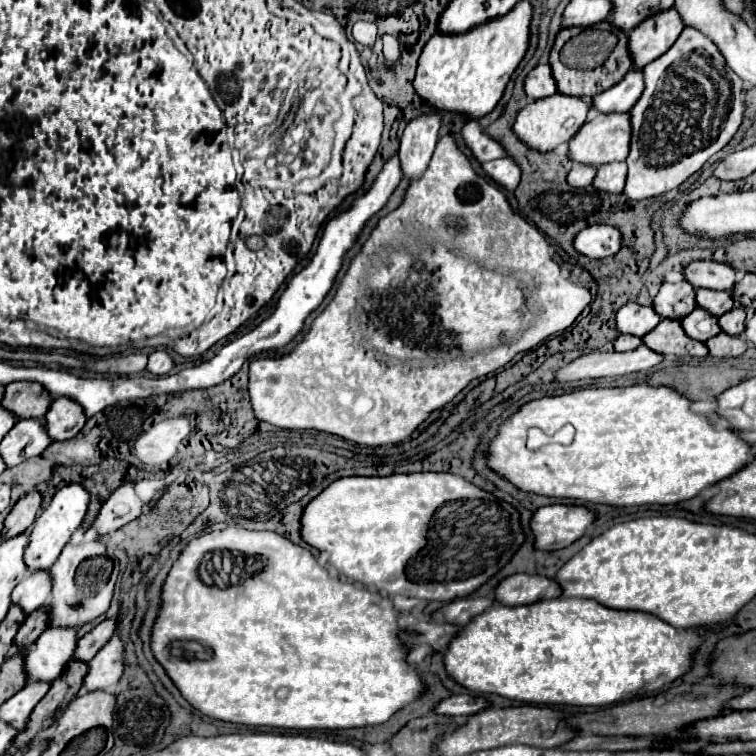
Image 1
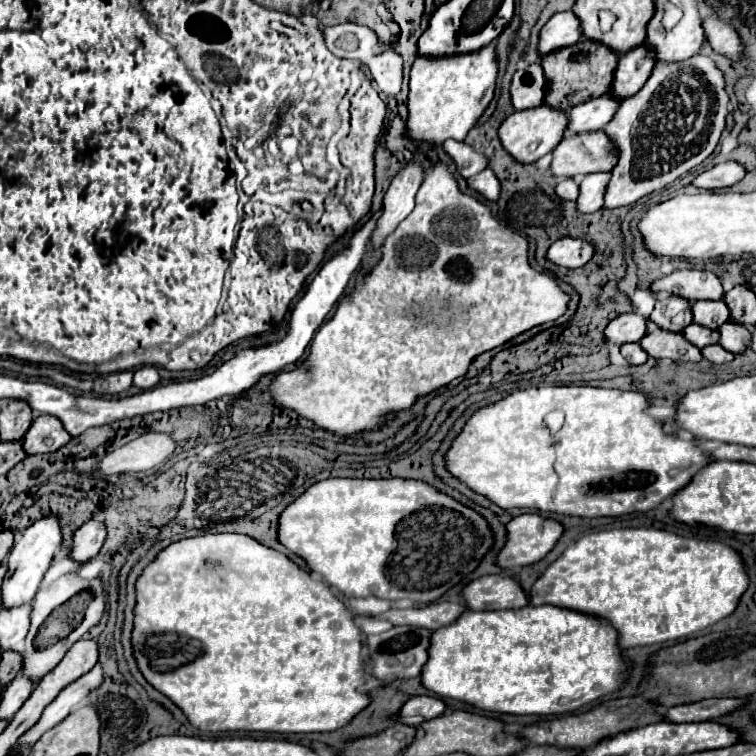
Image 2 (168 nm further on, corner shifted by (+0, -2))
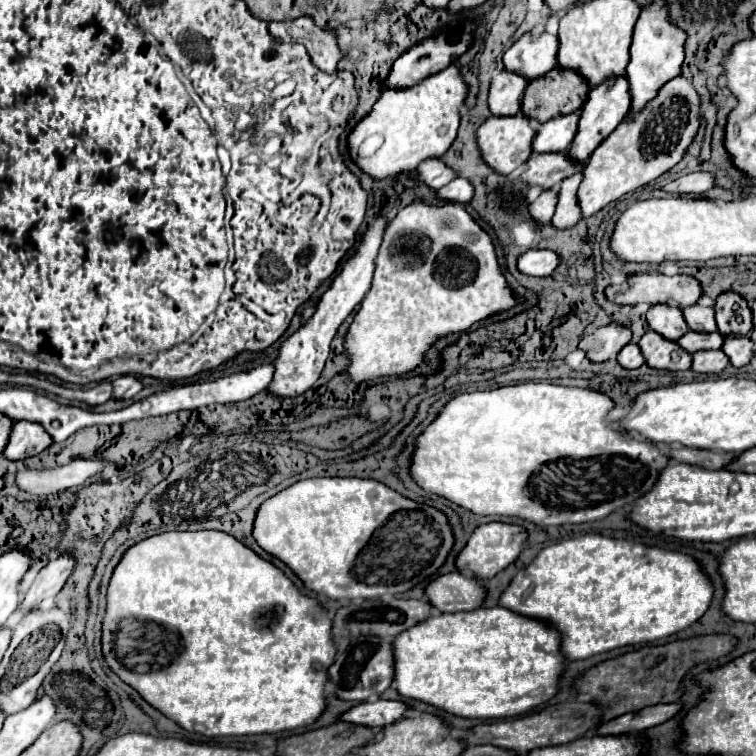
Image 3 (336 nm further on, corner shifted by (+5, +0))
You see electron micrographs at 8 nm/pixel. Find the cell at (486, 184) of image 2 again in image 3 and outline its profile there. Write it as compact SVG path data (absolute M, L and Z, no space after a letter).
M458 177L458 179L452 179L448 185L440 187L436 191L436 197L442 201L448 201L448 203L466 205L472 199L472 185L470 185L470 181Z

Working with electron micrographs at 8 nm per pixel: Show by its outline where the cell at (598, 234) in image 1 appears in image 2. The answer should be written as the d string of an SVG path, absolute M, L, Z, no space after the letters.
M563 237L555 245L549 247L547 257L549 261L561 265L561 267L583 267L589 263L595 255L595 245L587 239L573 239L573 237Z

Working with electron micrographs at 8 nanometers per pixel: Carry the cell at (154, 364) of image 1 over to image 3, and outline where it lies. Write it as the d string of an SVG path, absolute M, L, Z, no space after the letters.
M122 375L112 381L112 387L112 399L132 399L142 389L142 383L134 375Z

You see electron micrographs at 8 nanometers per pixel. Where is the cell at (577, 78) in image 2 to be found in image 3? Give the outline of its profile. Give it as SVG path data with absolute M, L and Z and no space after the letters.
M552 69L546 77L540 77L538 81L532 81L524 95L522 95L522 113L538 123L544 123L548 119L554 119L554 117L560 117L560 115L568 115L568 113L574 113L578 111L584 103L586 103L586 97L588 97L588 83L578 77L576 73L572 71L560 71L560 69Z

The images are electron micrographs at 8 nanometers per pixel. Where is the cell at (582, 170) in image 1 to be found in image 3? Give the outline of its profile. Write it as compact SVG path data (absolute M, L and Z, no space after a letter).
M552 189L542 191L540 197L528 205L528 213L530 213L532 221L536 221L540 225L548 225L550 217L554 215L554 201L558 201L556 191L552 191Z

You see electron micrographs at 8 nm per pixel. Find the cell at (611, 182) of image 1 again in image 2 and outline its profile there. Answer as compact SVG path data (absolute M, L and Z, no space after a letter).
M589 173L583 177L579 189L579 199L577 199L577 207L583 213L595 213L603 207L605 203L605 191L609 185L611 173Z

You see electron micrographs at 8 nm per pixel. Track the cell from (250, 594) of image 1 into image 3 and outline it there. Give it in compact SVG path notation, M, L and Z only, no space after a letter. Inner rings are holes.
M170 531L134 543L114 567L100 643L106 665L162 715L190 733L228 737L288 731L312 725L320 717L324 711L326 667L336 655L330 633L332 621L324 615L320 603L302 595L278 567L260 559L232 535L222 531ZM130 617L158 625L162 637L154 637L154 649L174 645L174 653L154 653L146 673L126 669L110 653L114 649L114 625L130 621Z

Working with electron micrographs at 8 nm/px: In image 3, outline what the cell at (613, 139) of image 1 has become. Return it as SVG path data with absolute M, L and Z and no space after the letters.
M542 153L528 157L526 171L520 175L520 179L530 187L538 185L542 189L554 189L560 185L560 181L580 171L582 167L584 165L578 165L578 169L574 169L574 165L566 165L564 153Z

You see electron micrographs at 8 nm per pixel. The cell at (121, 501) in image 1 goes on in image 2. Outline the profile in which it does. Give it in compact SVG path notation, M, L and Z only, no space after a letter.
M89 519L87 523L83 523L75 531L71 557L77 563L83 563L83 561L93 559L101 551L105 539L107 539L107 527L105 527L105 523L99 521L99 519Z

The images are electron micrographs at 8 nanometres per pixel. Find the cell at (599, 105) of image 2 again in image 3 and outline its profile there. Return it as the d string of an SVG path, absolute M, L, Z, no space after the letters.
M578 111L538 125L532 139L532 153L564 153L570 147L570 137L574 137L576 127Z

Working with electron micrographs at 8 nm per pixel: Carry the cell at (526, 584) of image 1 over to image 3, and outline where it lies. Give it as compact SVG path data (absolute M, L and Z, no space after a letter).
M458 571L438 575L424 587L428 603L440 613L472 611L482 605L486 593L476 577L466 577Z

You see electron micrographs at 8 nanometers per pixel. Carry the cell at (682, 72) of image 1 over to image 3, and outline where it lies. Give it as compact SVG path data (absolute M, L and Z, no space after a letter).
M674 77L662 87L662 93L638 117L634 125L618 125L610 137L590 155L590 161L584 165L582 183L578 187L578 205L582 217L598 213L608 203L620 199L622 195L658 179L670 167L674 167L688 145L692 143L700 117L700 97L694 91L692 83L684 77Z

